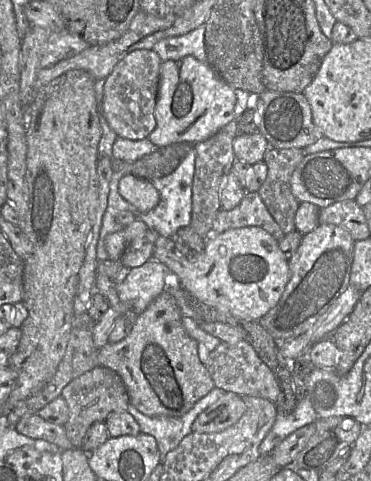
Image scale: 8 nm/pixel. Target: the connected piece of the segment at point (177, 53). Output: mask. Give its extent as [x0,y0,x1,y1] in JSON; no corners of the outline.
[153,24,207,63]

